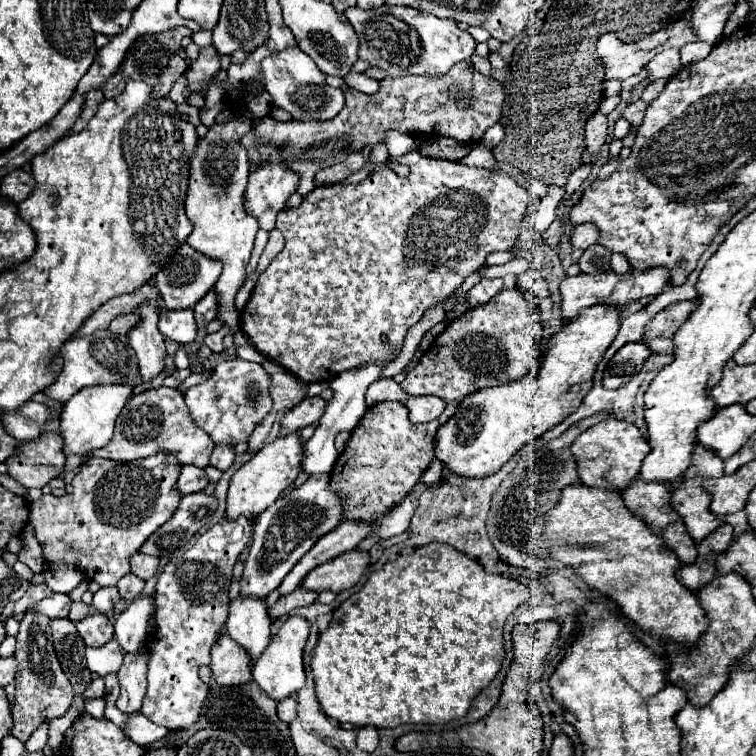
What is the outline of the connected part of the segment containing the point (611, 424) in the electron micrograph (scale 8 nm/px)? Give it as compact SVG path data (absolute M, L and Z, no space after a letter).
M619 418L601 420L599 424L579 434L571 446L571 454L577 462L579 480L587 486L599 486L609 490L623 490L639 474L641 462L647 452L649 452L649 444L639 432L639 428Z

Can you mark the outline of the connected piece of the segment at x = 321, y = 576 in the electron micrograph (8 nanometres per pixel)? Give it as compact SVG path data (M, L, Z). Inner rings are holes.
M351 550L345 552L325 564L319 564L313 568L301 582L301 588L313 590L313 592L341 592L355 586L365 572L365 566L369 564L369 552Z

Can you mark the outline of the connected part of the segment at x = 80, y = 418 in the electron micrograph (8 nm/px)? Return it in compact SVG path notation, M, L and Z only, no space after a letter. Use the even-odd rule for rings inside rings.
M107 384L107 386L89 386L85 390L79 390L79 394L71 396L67 404L63 404L59 422L61 422L61 438L63 438L63 454L77 454L87 456L97 448L107 446L107 442L113 436L115 420L125 406L127 398L131 394L129 384Z

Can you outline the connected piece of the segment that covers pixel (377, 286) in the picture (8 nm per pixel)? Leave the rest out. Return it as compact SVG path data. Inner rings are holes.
M419 150L407 152L399 158L389 156L389 162L383 164L383 168L377 168L373 174L369 174L363 182L349 184L349 182L337 182L337 184L325 184L313 188L297 208L285 208L279 218L275 228L285 236L285 248L271 260L271 264L261 272L257 286L247 302L247 306L241 310L241 330L249 336L251 344L269 356L271 360L279 362L283 368L287 368L291 374L301 378L303 382L321 382L321 380L331 380L337 374L359 368L367 362L391 362L395 354L391 350L399 350L403 346L405 332L417 324L423 316L423 312L429 306L435 306L449 294L453 294L465 276L475 272L479 266L485 264L487 254L497 252L497 250L507 250L513 246L517 240L521 228L523 228L523 214L531 204L531 194L527 188L515 182L513 176L509 176L503 170L485 170L477 166L467 166L461 162L445 160L445 158L431 158L421 154ZM389 164L405 164L409 166L409 176L397 176Z

